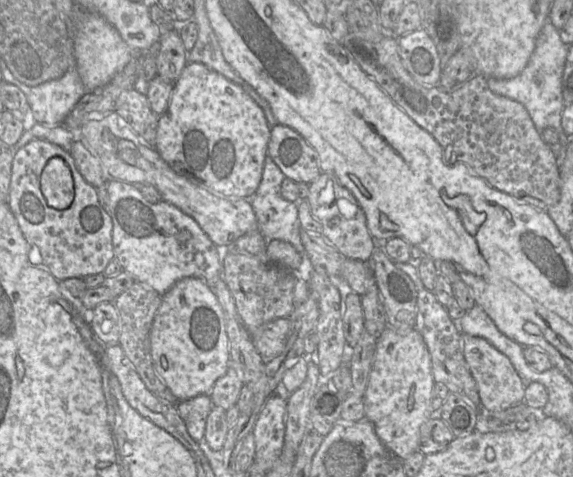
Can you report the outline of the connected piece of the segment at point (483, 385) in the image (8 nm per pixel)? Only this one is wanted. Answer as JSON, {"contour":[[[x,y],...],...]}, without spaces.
{"contour":[[[462,334],[462,346],[465,360],[478,387],[481,408],[486,414],[499,413],[514,404],[524,402],[526,387],[505,354],[484,338],[468,334]]]}

